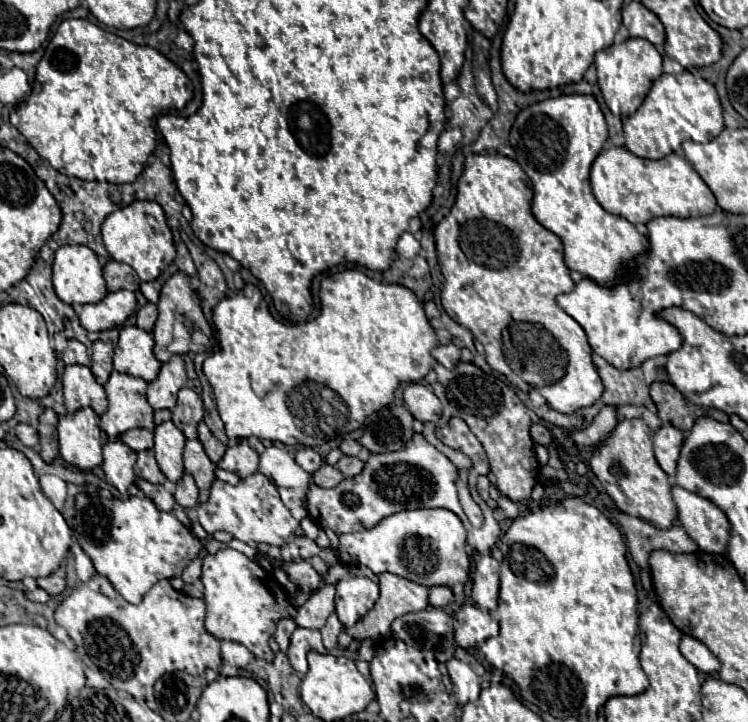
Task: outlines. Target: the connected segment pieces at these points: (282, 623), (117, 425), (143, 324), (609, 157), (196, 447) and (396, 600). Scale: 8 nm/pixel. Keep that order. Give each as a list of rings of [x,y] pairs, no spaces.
[[[280,619],[280,621],[278,621],[274,639],[276,639],[276,643],[280,645],[280,651],[282,651],[282,653],[286,653],[288,643],[290,643],[290,635],[292,635],[292,631],[294,631],[296,627],[298,627],[298,625],[294,623],[294,619]]]
[[[112,371],[104,385],[108,395],[108,411],[100,417],[100,429],[108,439],[118,439],[124,431],[134,427],[154,429],[152,407],[146,401],[148,383],[126,373]]]
[[[146,303],[140,311],[138,311],[138,327],[140,329],[144,329],[144,331],[152,331],[154,329],[154,325],[156,325],[156,319],[158,319],[158,309],[156,309],[156,305],[152,305],[152,303]]]
[[[606,147],[592,163],[590,183],[596,201],[612,215],[644,227],[654,217],[702,217],[716,211],[716,199],[694,167],[680,155],[670,153],[664,159],[650,161],[632,155],[624,147]]]
[[[186,441],[184,449],[184,469],[196,479],[198,489],[206,491],[216,479],[216,463],[212,463],[200,441]]]
[[[380,573],[380,599],[376,601],[376,605],[354,625],[344,629],[352,639],[356,641],[364,641],[364,639],[374,639],[374,641],[382,641],[390,637],[390,625],[396,617],[402,617],[406,613],[412,611],[422,611],[428,607],[428,589],[420,583],[414,583],[410,579],[404,579],[400,575],[394,573]]]

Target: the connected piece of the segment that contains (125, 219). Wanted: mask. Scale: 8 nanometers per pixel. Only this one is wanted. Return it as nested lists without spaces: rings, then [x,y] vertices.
[[[134,201],[128,207],[110,213],[102,223],[102,239],[110,257],[130,265],[138,273],[140,281],[154,281],[158,275],[162,275],[162,271],[168,269],[172,259],[176,257],[164,211],[154,201]]]

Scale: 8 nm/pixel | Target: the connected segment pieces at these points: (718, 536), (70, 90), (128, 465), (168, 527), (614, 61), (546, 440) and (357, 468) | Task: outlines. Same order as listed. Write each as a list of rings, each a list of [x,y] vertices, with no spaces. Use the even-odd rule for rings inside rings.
[[[678,485],[672,487],[672,497],[678,507],[678,519],[688,537],[706,553],[724,553],[730,525],[726,515],[696,493],[690,493]]]
[[[64,19],[38,63],[32,95],[16,105],[10,113],[10,123],[62,175],[88,181],[130,183],[142,173],[144,161],[156,147],[154,117],[170,109],[182,109],[190,99],[190,79],[160,51],[130,43],[86,19]]]
[[[110,441],[102,447],[104,455],[104,479],[108,485],[118,489],[120,493],[126,493],[126,489],[134,483],[134,463],[136,463],[136,453],[126,447],[122,441]]]
[[[80,495],[76,507],[78,515],[74,519],[74,533],[78,533],[76,539],[80,547],[88,553],[96,571],[102,577],[106,577],[128,603],[140,603],[156,581],[180,577],[188,563],[202,549],[200,539],[194,537],[186,525],[182,525],[172,513],[158,511],[148,497],[130,497],[122,501],[122,499],[92,499],[88,495]]]
[[[626,39],[622,45],[598,51],[594,65],[602,97],[616,117],[630,117],[642,105],[652,81],[662,75],[662,57],[652,43],[646,43],[646,39]]]
[[[536,423],[536,425],[532,425],[532,427],[530,427],[530,437],[532,437],[532,441],[534,441],[534,443],[544,445],[544,447],[548,447],[548,445],[552,443],[550,431],[548,431],[548,429],[546,429],[546,425],[542,425],[542,423]]]
[[[344,455],[344,457],[338,461],[338,469],[344,473],[344,477],[354,477],[354,475],[358,475],[358,473],[364,469],[364,461],[360,461],[358,457]]]

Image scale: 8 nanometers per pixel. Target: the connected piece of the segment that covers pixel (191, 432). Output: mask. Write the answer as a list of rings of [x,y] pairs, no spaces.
[[[184,387],[178,393],[178,403],[172,411],[172,423],[186,435],[186,439],[196,439],[196,427],[204,417],[202,399],[192,389]]]

